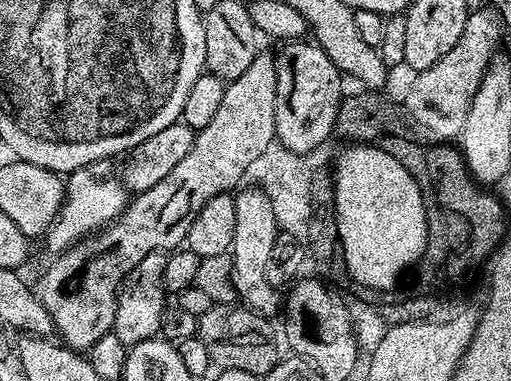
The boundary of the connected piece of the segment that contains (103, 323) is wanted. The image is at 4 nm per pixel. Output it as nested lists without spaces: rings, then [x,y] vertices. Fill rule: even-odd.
[[[257,53],[255,60],[250,64],[250,68],[246,68],[246,72],[242,72],[242,76],[238,76],[226,85],[226,96],[222,96],[222,104],[218,108],[218,113],[210,119],[210,124],[206,124],[206,128],[196,131],[196,139],[194,140],[194,148],[190,148],[190,152],[186,152],[185,158],[179,162],[168,175],[162,180],[158,180],[158,184],[154,184],[154,188],[146,188],[141,194],[135,195],[125,206],[120,215],[115,218],[109,226],[105,226],[103,230],[87,237],[82,242],[77,242],[64,253],[57,255],[48,268],[48,271],[40,278],[40,283],[35,283],[34,289],[36,295],[40,298],[42,308],[46,308],[46,312],[50,312],[50,316],[56,325],[55,333],[58,335],[59,341],[67,346],[69,350],[77,352],[87,352],[94,344],[98,344],[98,340],[102,340],[102,336],[112,333],[112,325],[114,324],[114,312],[116,311],[116,295],[120,293],[120,286],[124,282],[124,278],[128,275],[139,262],[142,256],[147,254],[159,254],[161,252],[171,252],[177,248],[183,247],[188,240],[190,232],[190,224],[194,224],[194,220],[198,216],[198,212],[202,212],[202,204],[206,204],[206,200],[210,200],[216,194],[227,194],[235,191],[241,185],[240,181],[245,181],[247,168],[263,151],[269,146],[270,141],[276,140],[276,125],[274,124],[274,104],[276,103],[276,93],[278,92],[278,76],[276,75],[276,60],[270,53]]]

